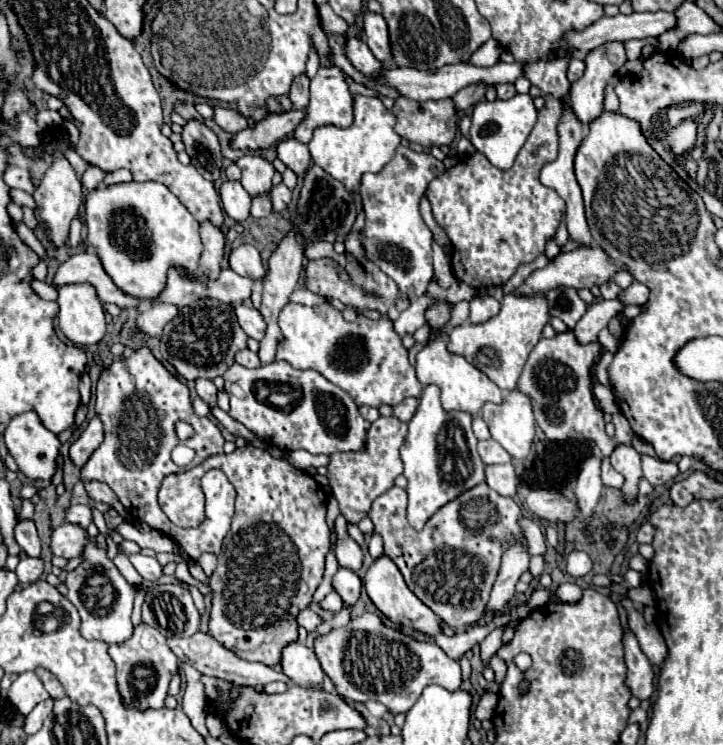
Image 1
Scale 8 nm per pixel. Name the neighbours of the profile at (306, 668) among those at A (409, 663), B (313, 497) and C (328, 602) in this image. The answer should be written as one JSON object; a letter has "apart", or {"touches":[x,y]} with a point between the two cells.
{"A":{"touches":[317,658]},"B":{"touches":[283,647]},"C":"apart"}

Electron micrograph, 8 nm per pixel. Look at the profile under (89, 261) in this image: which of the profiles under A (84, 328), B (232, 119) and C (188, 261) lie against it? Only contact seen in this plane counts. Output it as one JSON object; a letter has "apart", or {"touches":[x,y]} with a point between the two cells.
{"A":{"touches":[84,282]},"B":"apart","C":{"touches":[111,277]}}

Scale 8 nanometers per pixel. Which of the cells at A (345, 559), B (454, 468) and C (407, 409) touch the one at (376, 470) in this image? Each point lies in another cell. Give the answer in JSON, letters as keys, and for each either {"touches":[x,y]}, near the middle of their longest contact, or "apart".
{"A":{"touches":[343,516]},"B":{"touches":[399,449]},"C":{"touches":[399,418]}}

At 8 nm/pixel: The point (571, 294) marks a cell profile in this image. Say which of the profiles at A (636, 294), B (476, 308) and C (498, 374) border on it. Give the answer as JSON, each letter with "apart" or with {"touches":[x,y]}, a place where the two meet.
{"A":"apart","B":"apart","C":{"touches":[547,305]}}

